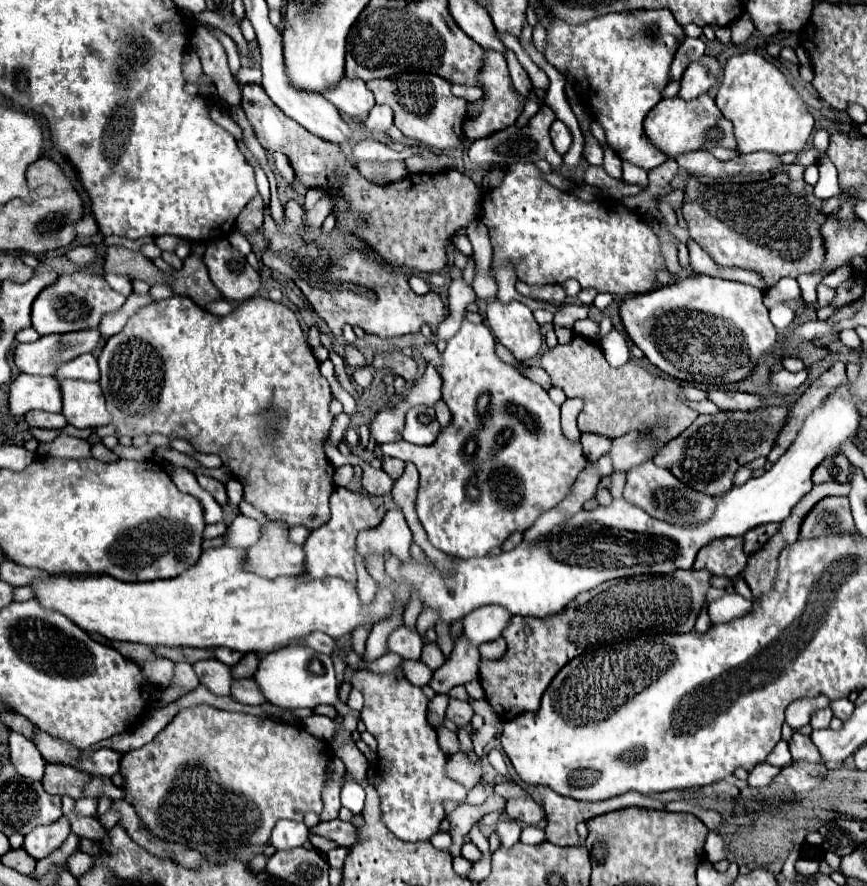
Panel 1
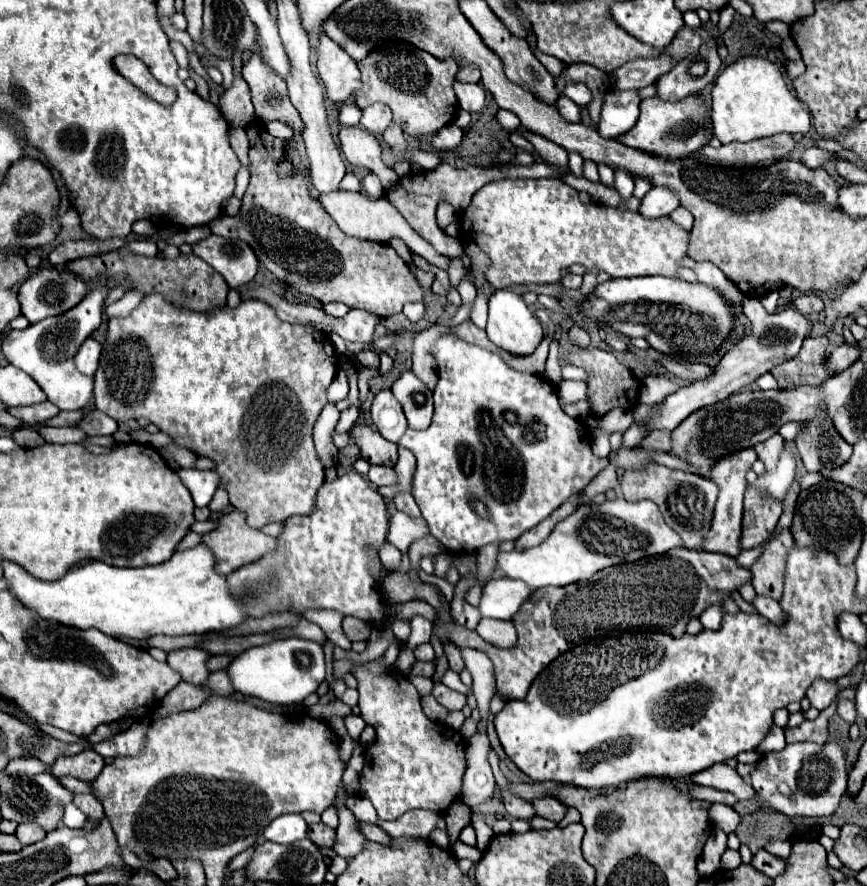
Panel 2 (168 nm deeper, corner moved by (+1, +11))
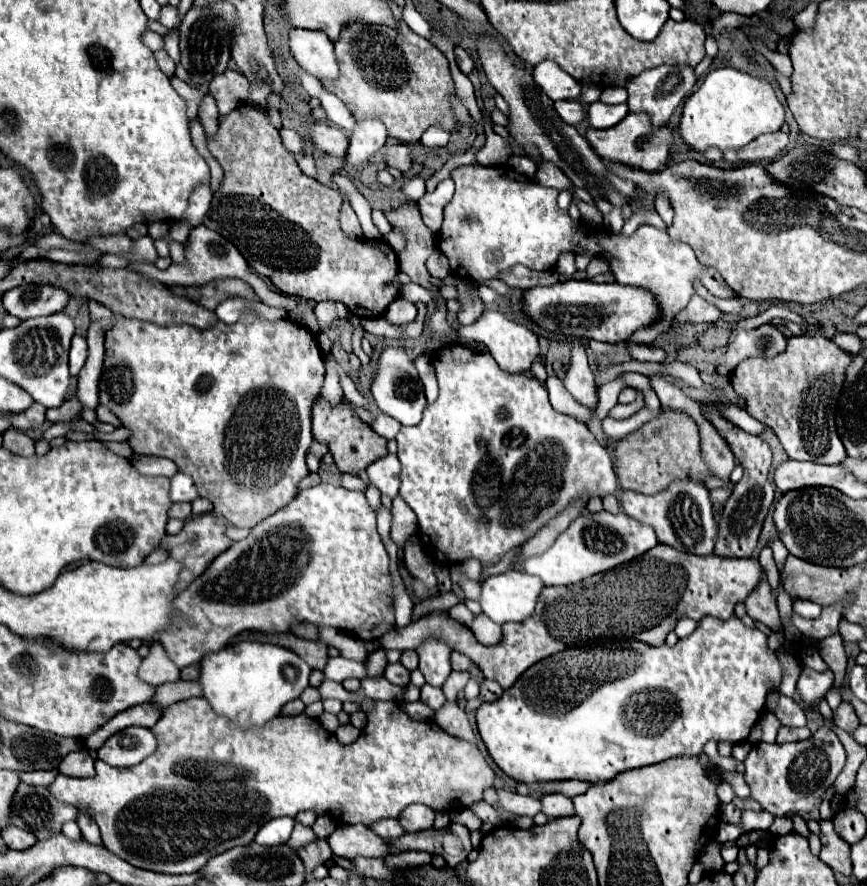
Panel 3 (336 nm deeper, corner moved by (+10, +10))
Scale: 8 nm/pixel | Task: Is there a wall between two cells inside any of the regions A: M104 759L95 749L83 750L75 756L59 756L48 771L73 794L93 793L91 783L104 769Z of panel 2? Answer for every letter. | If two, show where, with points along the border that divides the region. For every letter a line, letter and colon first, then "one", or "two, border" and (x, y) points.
A: two, border (58, 778), (63, 775), (69, 775), (90, 783)

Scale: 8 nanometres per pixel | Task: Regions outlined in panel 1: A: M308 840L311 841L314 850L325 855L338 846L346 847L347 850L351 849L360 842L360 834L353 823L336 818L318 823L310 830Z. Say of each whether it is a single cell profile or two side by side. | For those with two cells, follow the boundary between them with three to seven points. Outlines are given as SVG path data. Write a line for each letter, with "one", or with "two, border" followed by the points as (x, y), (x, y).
A: two, border (310, 833), (321, 834), (332, 840), (337, 846)

